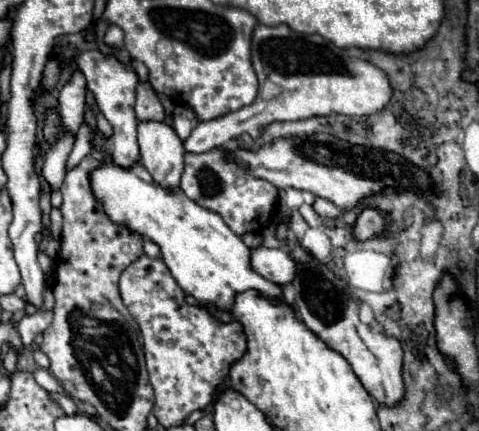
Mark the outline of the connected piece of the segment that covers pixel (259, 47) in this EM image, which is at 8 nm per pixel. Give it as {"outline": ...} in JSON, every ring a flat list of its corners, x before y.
{"outline":[[256,24,252,32,252,66,260,82,256,102,222,116,222,120,198,122,192,136,184,142,186,150,208,152,216,146,226,146,240,134,250,134,258,140,260,128,280,120,306,120,328,114,370,116,384,110,392,98,392,86,384,70,368,60,350,56,318,34,298,34,284,24]]}

